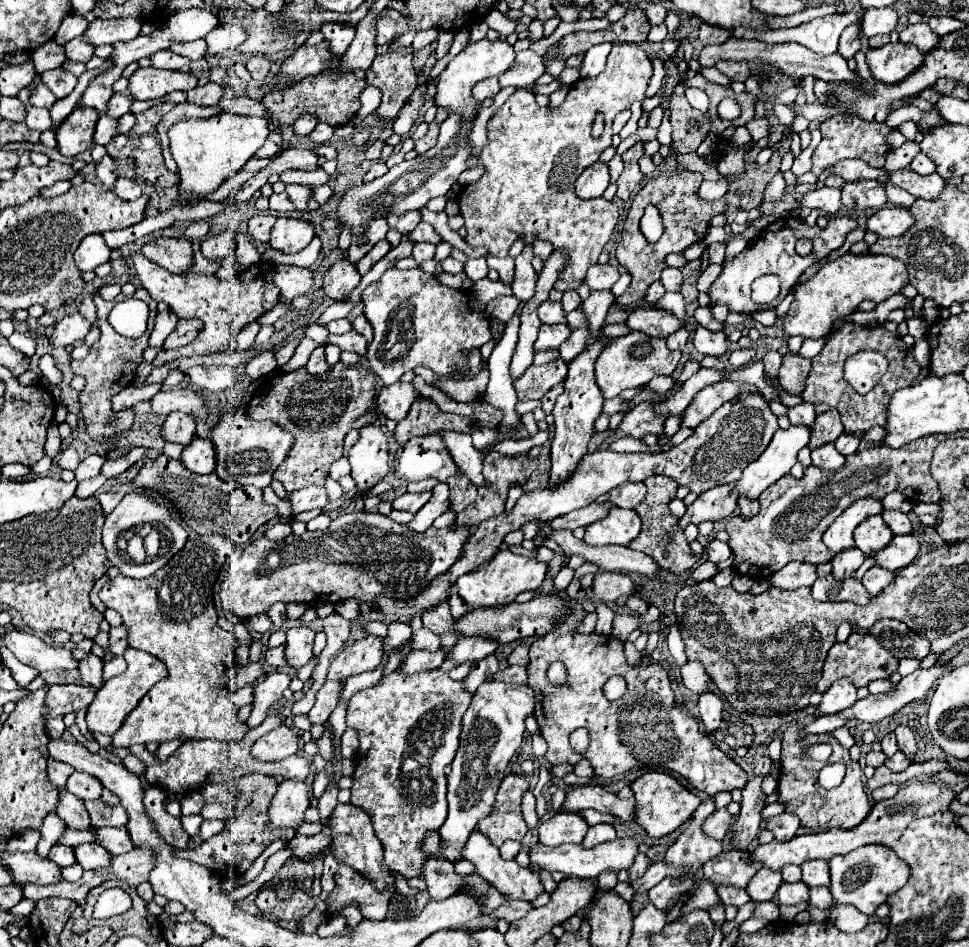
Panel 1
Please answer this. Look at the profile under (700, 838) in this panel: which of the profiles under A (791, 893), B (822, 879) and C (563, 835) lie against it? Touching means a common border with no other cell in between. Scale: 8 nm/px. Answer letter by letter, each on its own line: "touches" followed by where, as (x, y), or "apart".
A: apart
B: apart
C: apart

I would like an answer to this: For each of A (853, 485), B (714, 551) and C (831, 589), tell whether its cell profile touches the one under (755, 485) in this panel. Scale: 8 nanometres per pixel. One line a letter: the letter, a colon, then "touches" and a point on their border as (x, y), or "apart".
A: touches (772, 483)
B: apart
C: apart

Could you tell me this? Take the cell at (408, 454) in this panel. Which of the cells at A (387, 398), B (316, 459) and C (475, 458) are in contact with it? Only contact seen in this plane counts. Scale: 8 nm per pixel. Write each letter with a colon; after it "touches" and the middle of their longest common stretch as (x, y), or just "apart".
A: apart
B: apart
C: touches (449, 451)

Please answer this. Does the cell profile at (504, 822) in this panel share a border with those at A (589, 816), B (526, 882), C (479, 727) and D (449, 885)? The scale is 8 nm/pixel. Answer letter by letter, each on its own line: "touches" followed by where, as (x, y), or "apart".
A: apart
B: touches (488, 838)
C: touches (495, 801)
D: apart

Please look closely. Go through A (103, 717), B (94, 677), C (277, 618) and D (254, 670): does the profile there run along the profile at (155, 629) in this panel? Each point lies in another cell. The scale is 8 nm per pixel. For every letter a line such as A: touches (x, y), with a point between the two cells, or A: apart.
A: touches (151, 687)
B: apart
C: apart
D: touches (233, 677)

